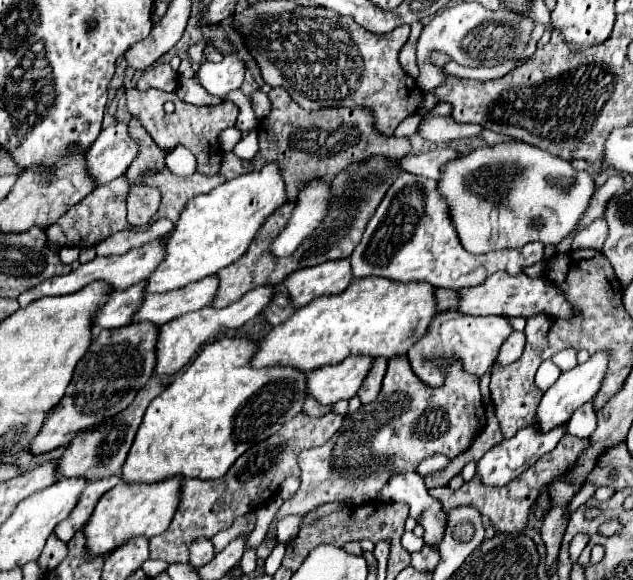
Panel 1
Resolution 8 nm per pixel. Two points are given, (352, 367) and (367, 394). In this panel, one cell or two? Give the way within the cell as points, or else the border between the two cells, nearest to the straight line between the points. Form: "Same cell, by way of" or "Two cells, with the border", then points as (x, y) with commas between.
Two cells, with the border (357, 395), (357, 392), (364, 384), (365, 378), (367, 378), (367, 374), (371, 371), (376, 357)

